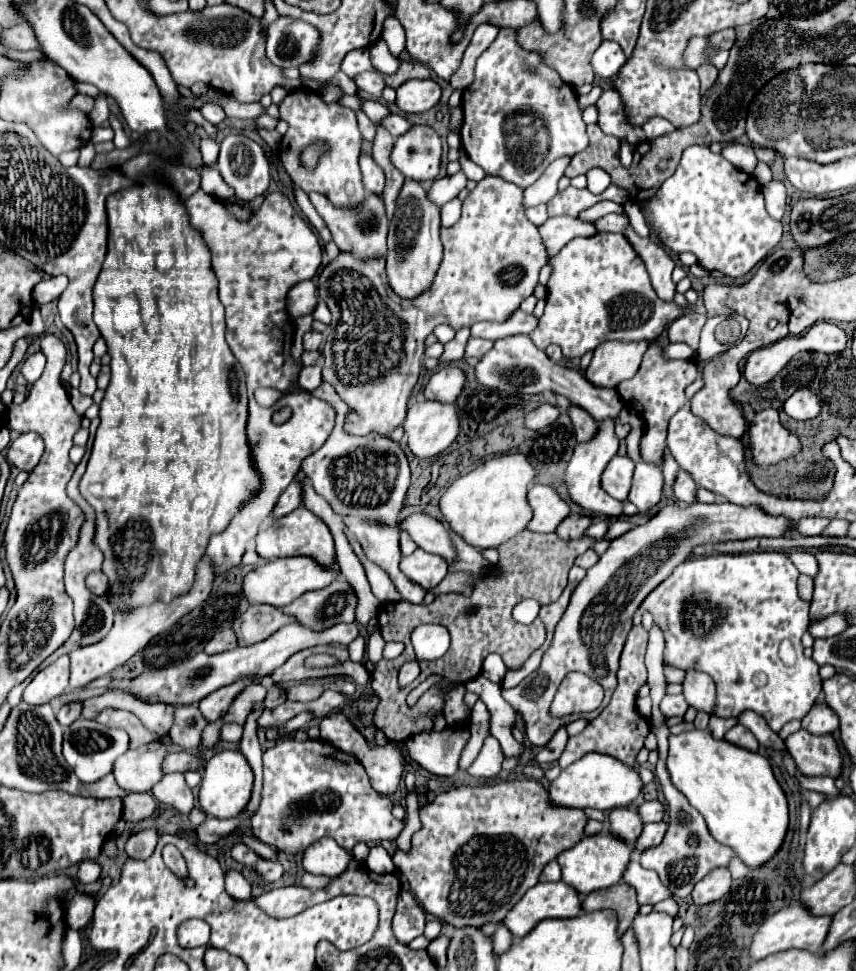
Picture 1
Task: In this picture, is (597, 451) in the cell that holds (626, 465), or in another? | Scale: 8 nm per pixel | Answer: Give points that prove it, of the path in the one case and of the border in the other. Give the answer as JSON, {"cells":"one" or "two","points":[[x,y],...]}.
{"cells":"two","points":[[619,454],[610,461],[610,464],[601,474],[601,488],[609,496],[615,498],[615,500],[624,501]]}

